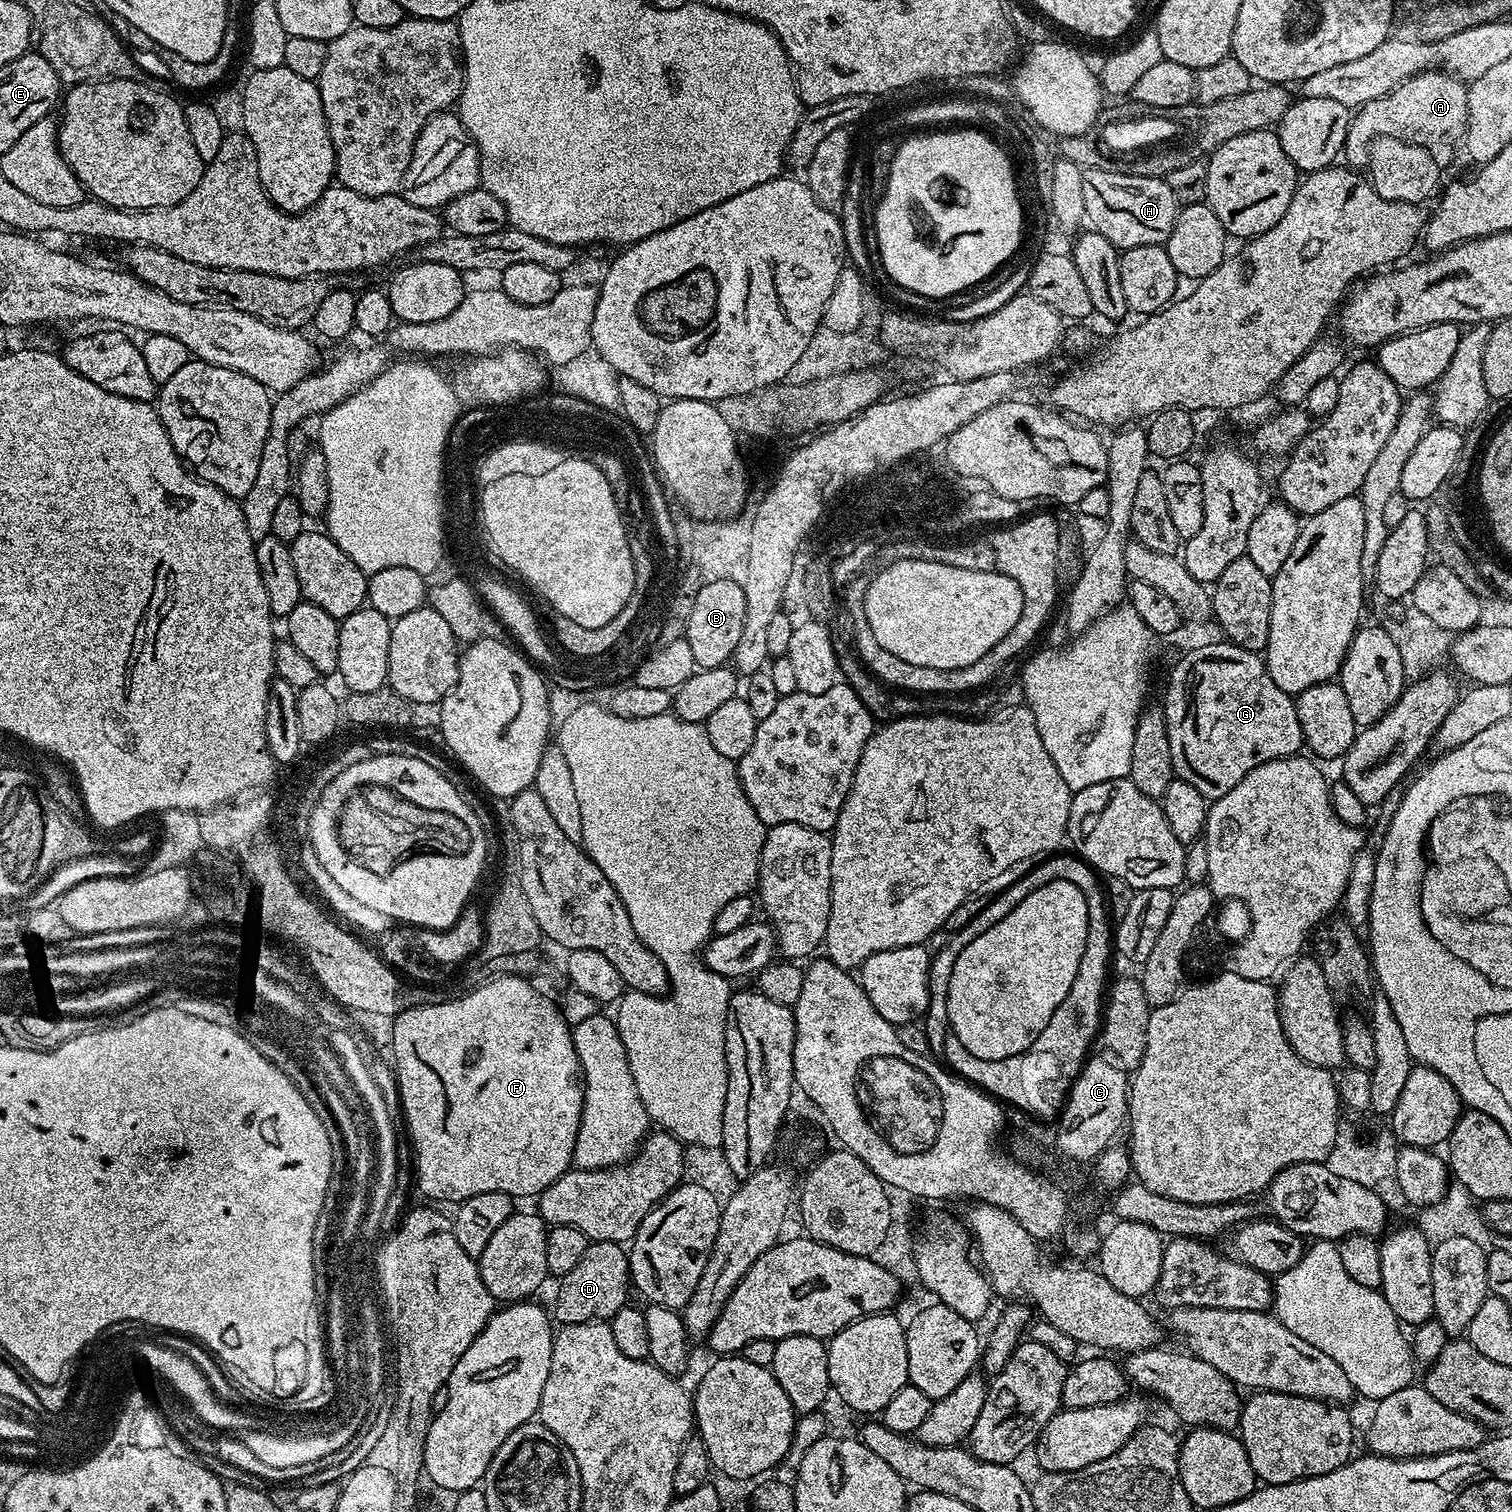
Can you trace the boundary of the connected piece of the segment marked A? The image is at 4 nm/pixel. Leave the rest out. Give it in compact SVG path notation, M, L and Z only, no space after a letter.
M1433 70L1431 72L1420 72L1416 76L1411 76L1406 82L1402 82L1394 90L1382 94L1382 98L1374 98L1368 104L1364 104L1354 115L1353 120L1348 125L1347 140L1344 143L1343 155L1351 167L1362 168L1367 158L1367 140L1378 132L1403 133L1403 136L1425 137L1428 140L1437 139L1440 142L1446 140L1448 136L1463 135L1468 123L1468 84L1465 81L1456 79L1455 76L1443 71Z

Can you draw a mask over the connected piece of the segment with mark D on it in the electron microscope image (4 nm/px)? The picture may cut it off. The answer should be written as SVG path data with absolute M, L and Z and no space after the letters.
M597 1240L589 1243L586 1254L582 1254L582 1259L578 1261L578 1266L574 1266L574 1270L570 1270L570 1274L559 1277L558 1284L560 1284L560 1289L556 1292L556 1312L554 1308L554 1320L557 1325L610 1322L614 1318L614 1314L618 1314L618 1310L622 1310L629 1303L630 1273L625 1245L615 1244L609 1240Z

